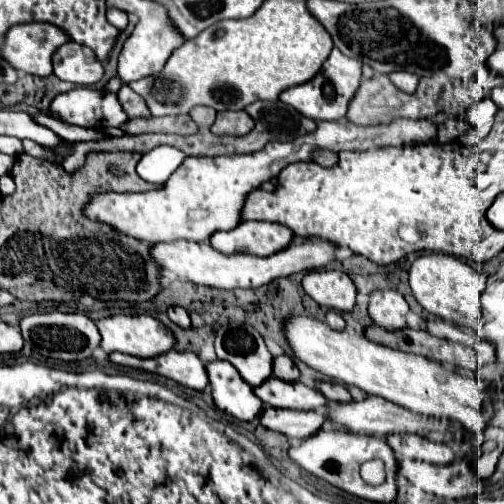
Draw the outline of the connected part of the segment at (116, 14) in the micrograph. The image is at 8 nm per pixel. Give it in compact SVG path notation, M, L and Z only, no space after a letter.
M110 8L110 10L108 10L108 22L110 22L112 26L116 26L118 30L124 30L126 24L128 24L128 14L122 12L122 10Z

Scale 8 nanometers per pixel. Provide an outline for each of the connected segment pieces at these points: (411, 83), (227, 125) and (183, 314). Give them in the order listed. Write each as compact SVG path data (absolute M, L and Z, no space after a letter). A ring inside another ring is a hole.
M392 72L388 78L392 80L392 84L396 88L400 88L404 92L414 92L416 86L418 86L418 78L414 74L410 74L410 72Z
M240 110L240 112L218 112L216 122L212 124L210 132L216 136L244 136L254 128L252 118Z
M172 306L172 308L168 308L168 316L170 316L170 320L172 320L174 324L178 324L180 328L190 328L190 316L188 316L188 312L186 312L184 308Z

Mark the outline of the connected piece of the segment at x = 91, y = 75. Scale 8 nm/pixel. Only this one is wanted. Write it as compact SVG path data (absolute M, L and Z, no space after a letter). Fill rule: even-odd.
M76 42L62 44L52 56L52 66L54 76L80 86L92 86L104 76L104 68L94 52Z

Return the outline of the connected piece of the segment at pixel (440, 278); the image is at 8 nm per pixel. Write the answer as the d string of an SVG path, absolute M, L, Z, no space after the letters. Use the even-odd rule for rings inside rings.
M422 254L410 268L410 288L414 298L426 312L454 322L456 326L478 328L478 322L482 320L480 296L486 288L486 276L470 268L466 262L460 262L458 258L446 254Z

